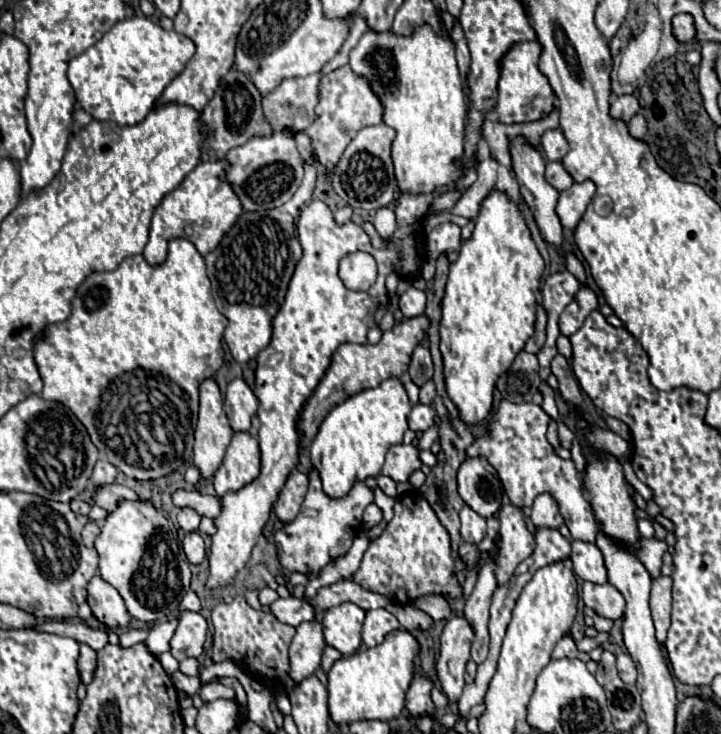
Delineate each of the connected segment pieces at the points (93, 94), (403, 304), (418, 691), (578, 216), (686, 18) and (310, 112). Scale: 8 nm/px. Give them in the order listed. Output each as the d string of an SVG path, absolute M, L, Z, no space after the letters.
M134 16L134 18L126 18L122 22L116 22L102 36L100 42L90 46L80 56L72 58L70 66L68 66L68 80L76 92L76 100L92 118L102 120L102 122L116 122L118 126L138 124L152 110L152 106L156 104L156 100L160 98L164 88L172 82L172 78L176 78L184 70L184 66L192 58L192 54L194 54L194 42L190 38L180 36L174 30L166 32L166 30L162 30L162 26L156 26L154 22L150 22L144 16Z
M410 286L398 300L398 306L406 318L416 318L424 314L426 308L426 294L416 286Z
M414 676L412 686L406 694L406 708L410 716L424 716L434 712L434 704L430 700L430 690L432 690L432 680L426 676Z
M586 180L582 184L574 182L568 190L560 192L556 212L558 212L560 222L562 222L564 228L574 230L578 226L578 222L582 220L588 204L594 198L594 190L596 190L596 186L590 180Z
M678 14L678 16L674 16L672 26L674 26L674 36L680 42L688 42L688 40L694 38L694 20L692 20L690 14Z
M322 74L282 80L278 88L262 96L264 120L274 132L304 132L316 120Z

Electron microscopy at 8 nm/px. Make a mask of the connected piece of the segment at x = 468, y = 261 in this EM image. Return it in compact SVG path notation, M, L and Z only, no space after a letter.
M496 188L490 190L490 194L480 204L472 236L462 242L458 260L450 264L446 294L442 300L440 350L444 358L446 392L458 406L460 416L466 424L476 424L488 416L492 408L496 378L512 364L516 354L524 348L526 340L534 334L536 294L540 290L542 272L544 260L534 240L530 238L530 230L520 208L504 192Z

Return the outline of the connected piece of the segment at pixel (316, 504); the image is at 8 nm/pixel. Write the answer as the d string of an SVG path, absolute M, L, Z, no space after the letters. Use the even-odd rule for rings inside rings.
M316 468L308 472L308 478L310 478L310 486L302 502L300 514L294 520L282 524L280 530L276 530L274 544L278 550L278 560L286 570L318 574L324 568L324 564L328 564L332 558L348 552L354 536L362 530L364 508L374 500L374 496L364 482L356 482L346 496L330 498L322 490L320 474L316 472Z

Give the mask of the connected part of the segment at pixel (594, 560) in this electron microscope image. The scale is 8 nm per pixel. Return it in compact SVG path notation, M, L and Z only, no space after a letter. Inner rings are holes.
M574 540L572 542L572 556L570 556L570 560L572 560L574 574L580 576L582 580L594 582L594 584L608 582L604 560L602 560L600 550L596 548L596 544Z

